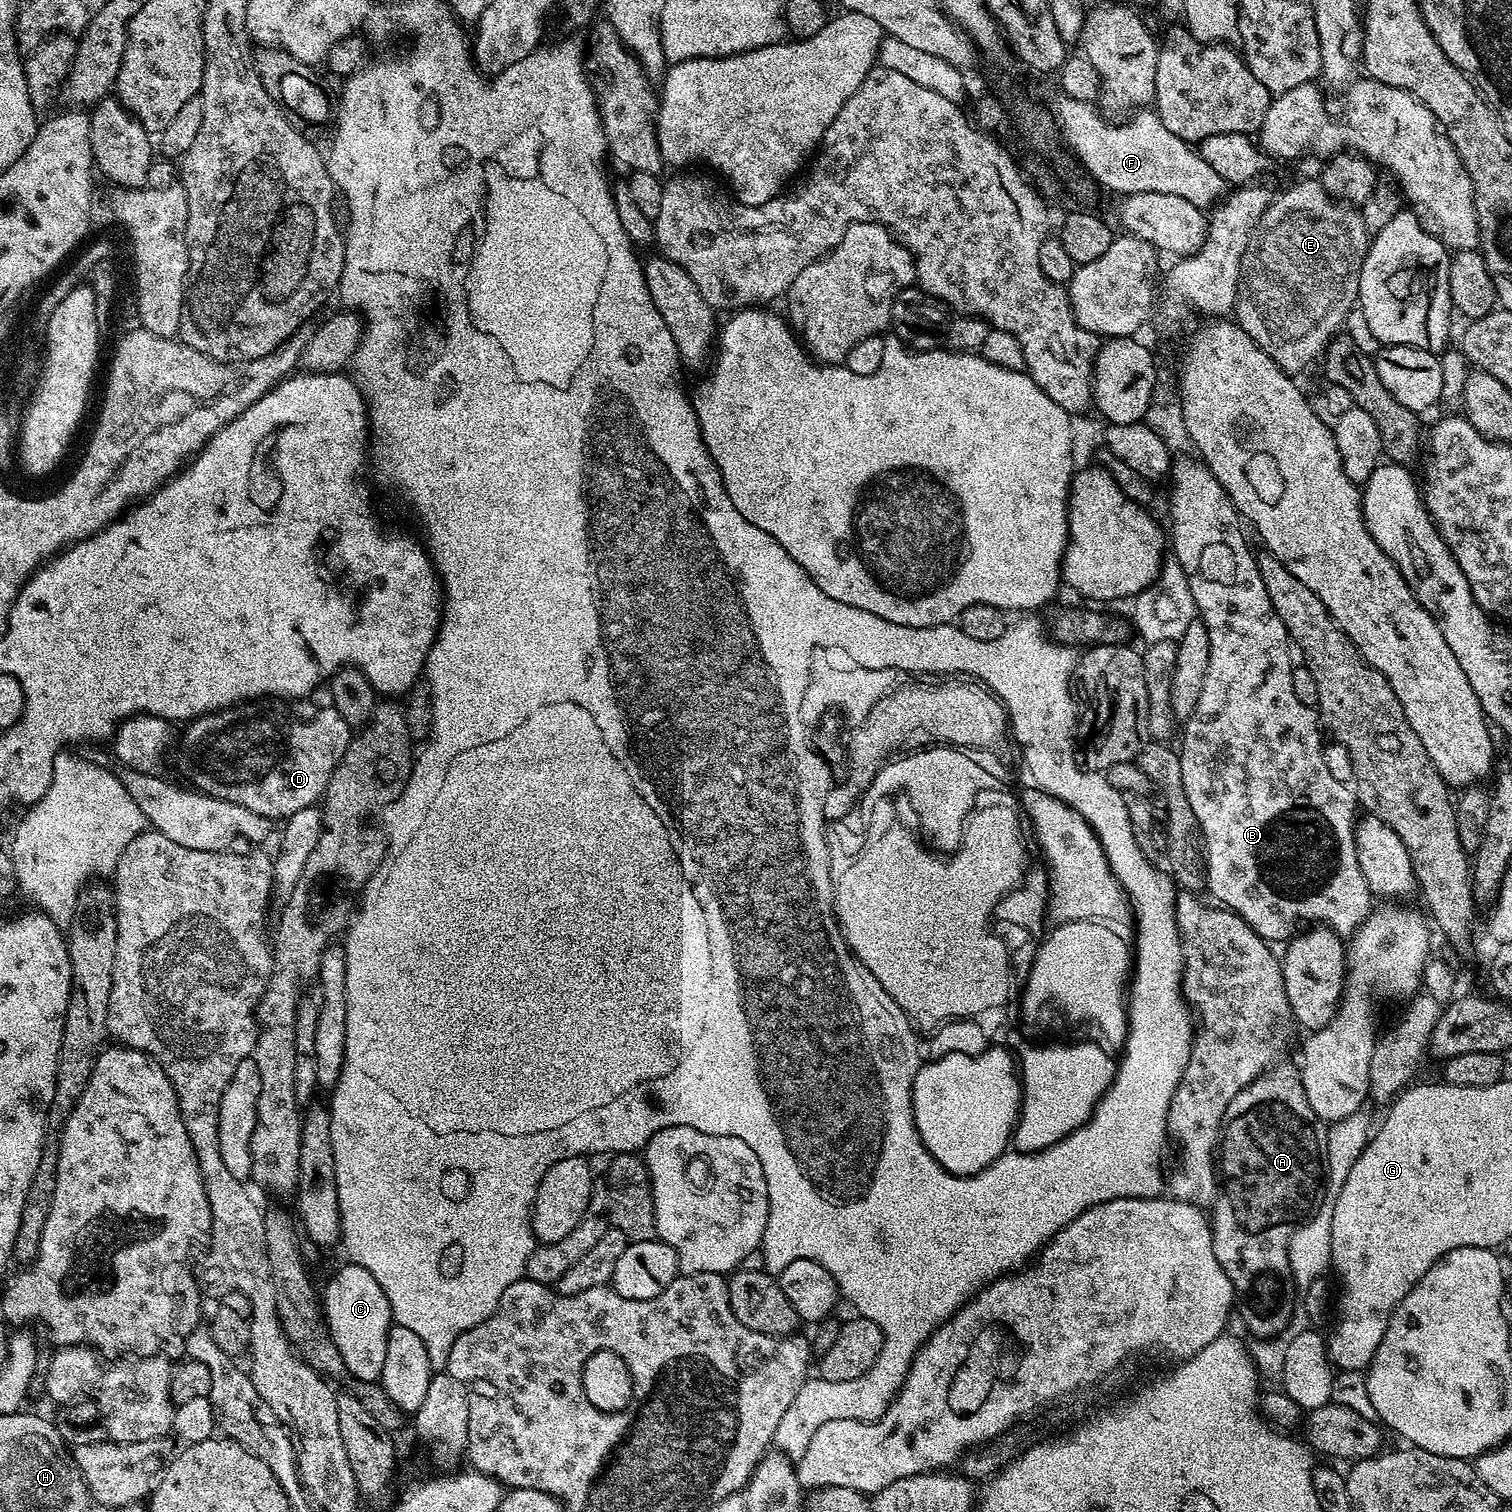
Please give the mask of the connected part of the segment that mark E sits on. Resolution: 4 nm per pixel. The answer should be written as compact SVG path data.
M1316 178L1290 185L1262 214L1246 246L1237 286L1235 323L1274 358L1282 371L1297 374L1323 353L1332 337L1341 331L1348 312L1357 307L1362 262L1369 243L1370 233L1359 207L1331 196Z

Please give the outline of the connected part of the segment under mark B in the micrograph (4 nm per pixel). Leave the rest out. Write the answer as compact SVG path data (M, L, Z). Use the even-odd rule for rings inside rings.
M1199 458L1193 460L1177 459L1170 473L1172 480L1172 532L1170 528L1170 552L1180 563L1186 574L1186 582L1190 582L1190 600L1196 603L1195 611L1198 618L1206 626L1210 634L1210 666L1206 666L1206 683L1202 686L1202 694L1198 697L1198 706L1194 706L1194 714L1189 720L1183 721L1184 737L1178 743L1180 761L1182 762L1182 790L1186 794L1186 802L1190 802L1190 810L1194 810L1196 825L1200 827L1200 839L1204 853L1204 879L1207 891L1212 891L1211 899L1219 902L1231 912L1237 912L1262 939L1269 942L1287 942L1297 935L1298 927L1303 920L1312 920L1317 925L1334 930L1341 938L1351 937L1357 932L1360 924L1368 917L1374 907L1372 891L1366 886L1366 878L1362 878L1362 866L1358 866L1356 857L1356 822L1358 819L1358 801L1355 791L1348 788L1332 773L1330 765L1324 761L1324 744L1320 741L1322 725L1318 712L1313 705L1302 702L1298 694L1294 694L1292 681L1293 649L1290 637L1282 618L1274 610L1270 602L1270 594L1266 594L1266 586L1262 582L1262 574L1256 565L1254 552L1248 549L1248 540L1240 529L1242 517L1236 511L1230 494L1218 482L1212 471Z

